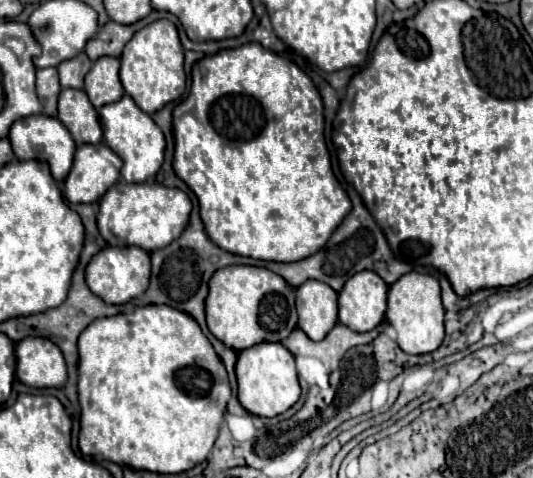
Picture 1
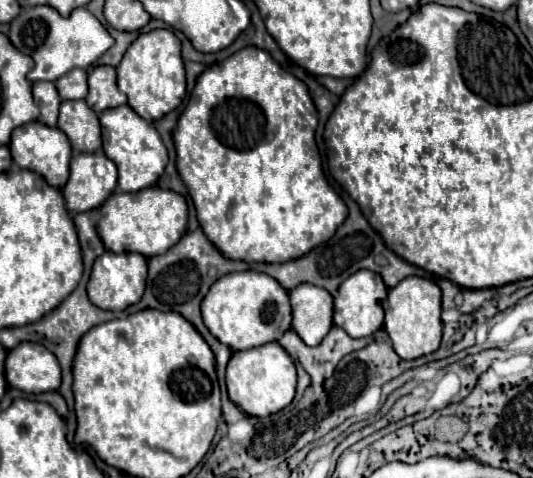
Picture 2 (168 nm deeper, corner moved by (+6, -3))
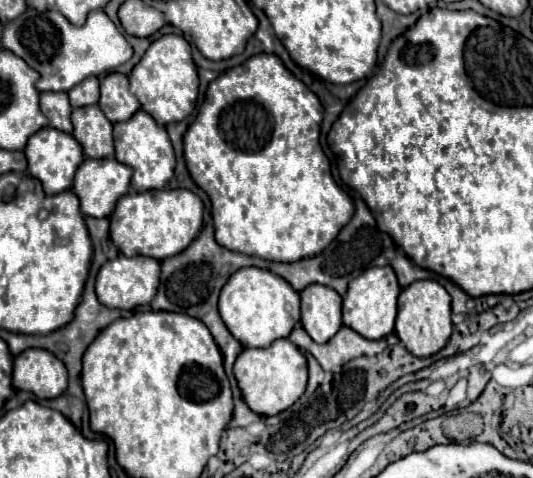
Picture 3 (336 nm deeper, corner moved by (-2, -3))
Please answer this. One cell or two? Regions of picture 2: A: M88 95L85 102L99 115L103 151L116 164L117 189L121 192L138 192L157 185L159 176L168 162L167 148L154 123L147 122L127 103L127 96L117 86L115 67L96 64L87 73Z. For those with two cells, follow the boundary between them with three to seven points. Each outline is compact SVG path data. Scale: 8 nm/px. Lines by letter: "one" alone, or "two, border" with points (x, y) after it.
A: two, border (126, 103), (107, 107), (98, 114)

